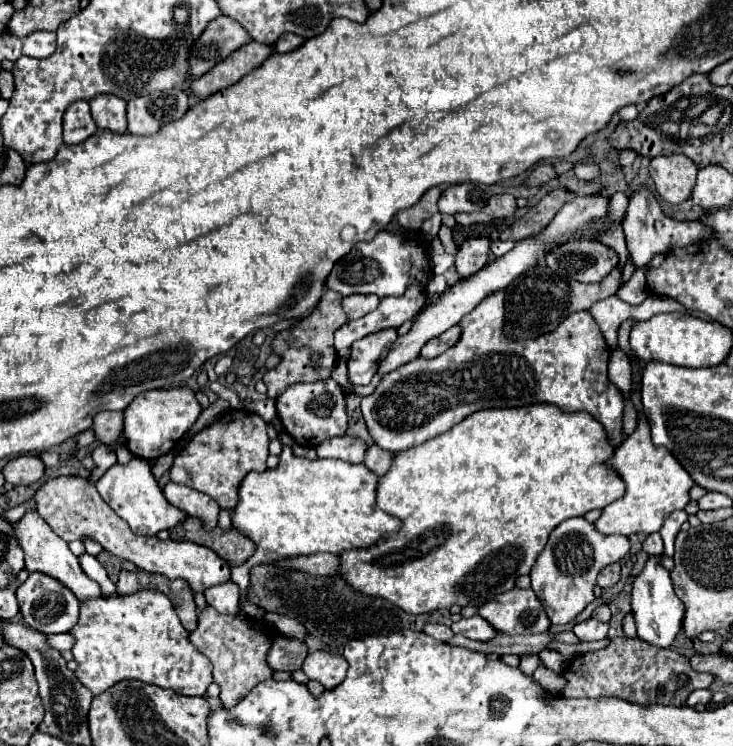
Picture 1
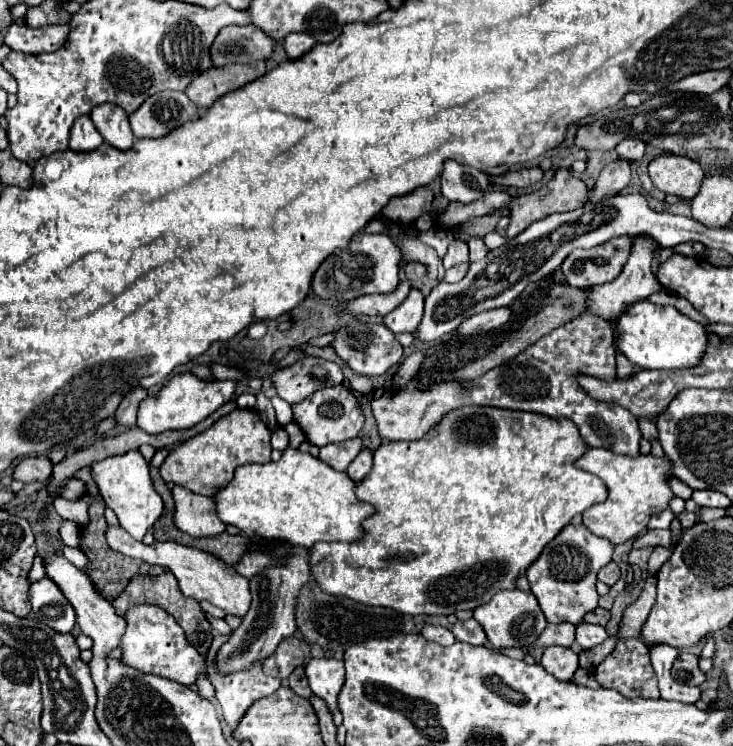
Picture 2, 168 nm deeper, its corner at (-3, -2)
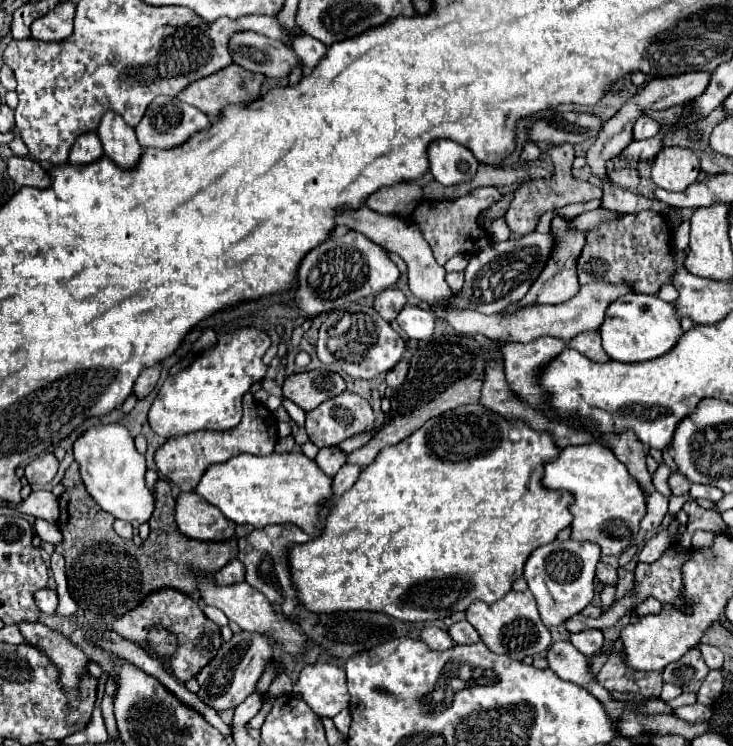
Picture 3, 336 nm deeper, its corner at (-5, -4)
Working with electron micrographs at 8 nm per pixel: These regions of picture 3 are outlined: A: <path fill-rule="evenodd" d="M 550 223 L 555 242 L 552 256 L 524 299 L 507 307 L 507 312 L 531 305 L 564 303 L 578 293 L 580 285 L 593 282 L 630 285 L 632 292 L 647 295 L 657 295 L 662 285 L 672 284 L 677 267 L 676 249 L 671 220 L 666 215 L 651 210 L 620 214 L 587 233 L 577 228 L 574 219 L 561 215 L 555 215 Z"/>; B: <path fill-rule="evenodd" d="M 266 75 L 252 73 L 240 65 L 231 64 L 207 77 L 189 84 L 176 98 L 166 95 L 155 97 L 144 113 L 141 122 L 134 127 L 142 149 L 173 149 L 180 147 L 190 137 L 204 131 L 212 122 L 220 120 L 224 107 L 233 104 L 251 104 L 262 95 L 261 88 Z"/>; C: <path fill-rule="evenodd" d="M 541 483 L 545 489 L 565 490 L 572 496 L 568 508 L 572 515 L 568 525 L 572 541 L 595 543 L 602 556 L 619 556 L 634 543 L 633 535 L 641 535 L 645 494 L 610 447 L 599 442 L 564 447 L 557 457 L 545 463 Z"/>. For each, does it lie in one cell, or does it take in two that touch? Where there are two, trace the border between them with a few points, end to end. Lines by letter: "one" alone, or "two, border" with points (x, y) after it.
A: two, border (586, 233), (585, 242), (576, 263), (576, 275), (580, 284)
B: two, border (175, 98), (179, 98), (198, 108), (212, 121)
C: one

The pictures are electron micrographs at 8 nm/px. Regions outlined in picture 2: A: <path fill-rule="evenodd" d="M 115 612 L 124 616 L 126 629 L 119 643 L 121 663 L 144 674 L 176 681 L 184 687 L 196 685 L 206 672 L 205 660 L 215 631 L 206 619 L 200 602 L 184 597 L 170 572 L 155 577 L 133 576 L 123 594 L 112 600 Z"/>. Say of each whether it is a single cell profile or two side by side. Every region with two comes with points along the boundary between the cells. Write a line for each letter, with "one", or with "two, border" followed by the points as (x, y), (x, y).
A: two, border (124, 615), (137, 602), (150, 602), (161, 606), (182, 628), (186, 640), (205, 656)

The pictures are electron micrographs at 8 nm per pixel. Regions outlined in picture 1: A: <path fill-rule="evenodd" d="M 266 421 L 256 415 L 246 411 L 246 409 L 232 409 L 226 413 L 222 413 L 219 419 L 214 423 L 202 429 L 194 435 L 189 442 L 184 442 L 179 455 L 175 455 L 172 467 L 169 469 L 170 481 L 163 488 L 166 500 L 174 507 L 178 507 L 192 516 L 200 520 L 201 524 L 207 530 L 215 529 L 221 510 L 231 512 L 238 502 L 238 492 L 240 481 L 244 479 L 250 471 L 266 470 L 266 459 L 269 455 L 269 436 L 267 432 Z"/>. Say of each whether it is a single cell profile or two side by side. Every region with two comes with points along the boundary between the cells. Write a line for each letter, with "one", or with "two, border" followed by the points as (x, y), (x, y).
A: two, border (170, 480), (200, 490), (207, 494), (221, 509)

